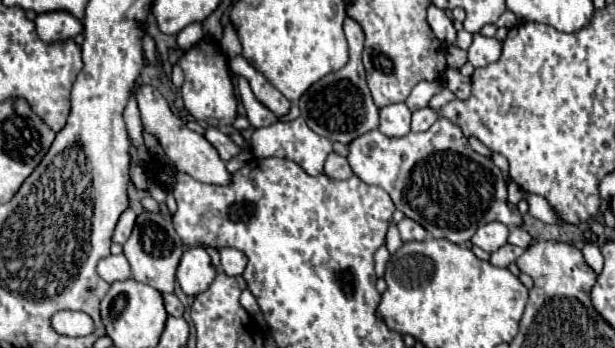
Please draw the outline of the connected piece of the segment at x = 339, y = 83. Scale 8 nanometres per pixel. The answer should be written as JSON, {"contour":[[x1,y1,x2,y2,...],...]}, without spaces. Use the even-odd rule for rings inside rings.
{"contour":[[345,16,343,22,343,32,349,44,349,62,337,70,315,82,301,98,299,98,299,110,307,126,317,132,319,136,329,138,331,142,341,142,341,144,351,144,357,136,375,130,379,126,379,108,373,104,371,92,365,82,365,68,361,62,361,52,363,52,363,42,365,34,363,28,349,16]]}

